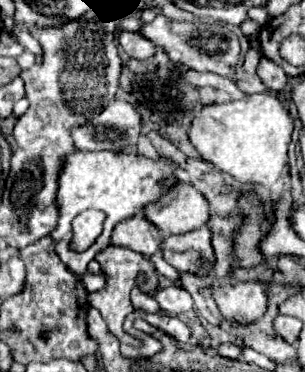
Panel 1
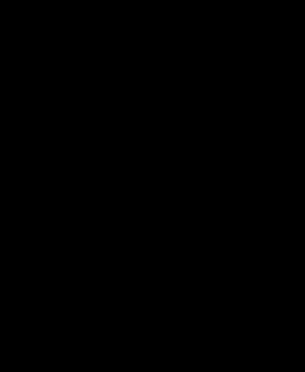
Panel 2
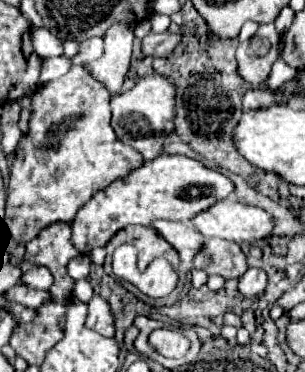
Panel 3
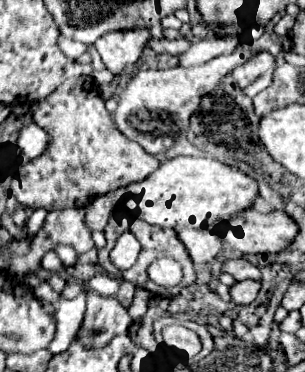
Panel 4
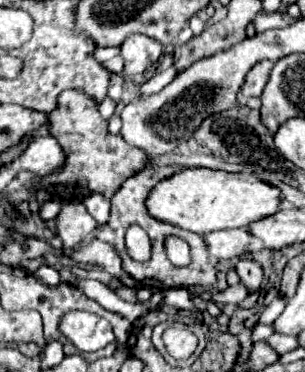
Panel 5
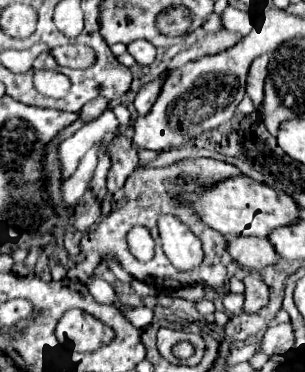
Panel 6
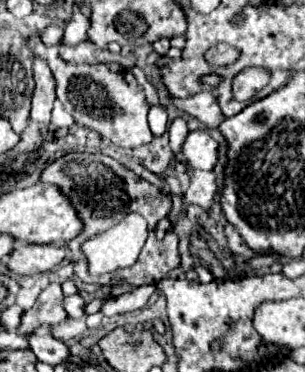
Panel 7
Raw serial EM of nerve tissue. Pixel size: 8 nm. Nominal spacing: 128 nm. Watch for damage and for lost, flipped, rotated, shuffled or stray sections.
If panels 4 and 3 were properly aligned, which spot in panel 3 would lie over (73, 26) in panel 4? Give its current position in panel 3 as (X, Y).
(71, 29)

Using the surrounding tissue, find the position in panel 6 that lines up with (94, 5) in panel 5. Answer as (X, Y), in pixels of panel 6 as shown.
(90, 5)

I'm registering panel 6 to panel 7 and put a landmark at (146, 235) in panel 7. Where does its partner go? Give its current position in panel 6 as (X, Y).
(158, 232)

